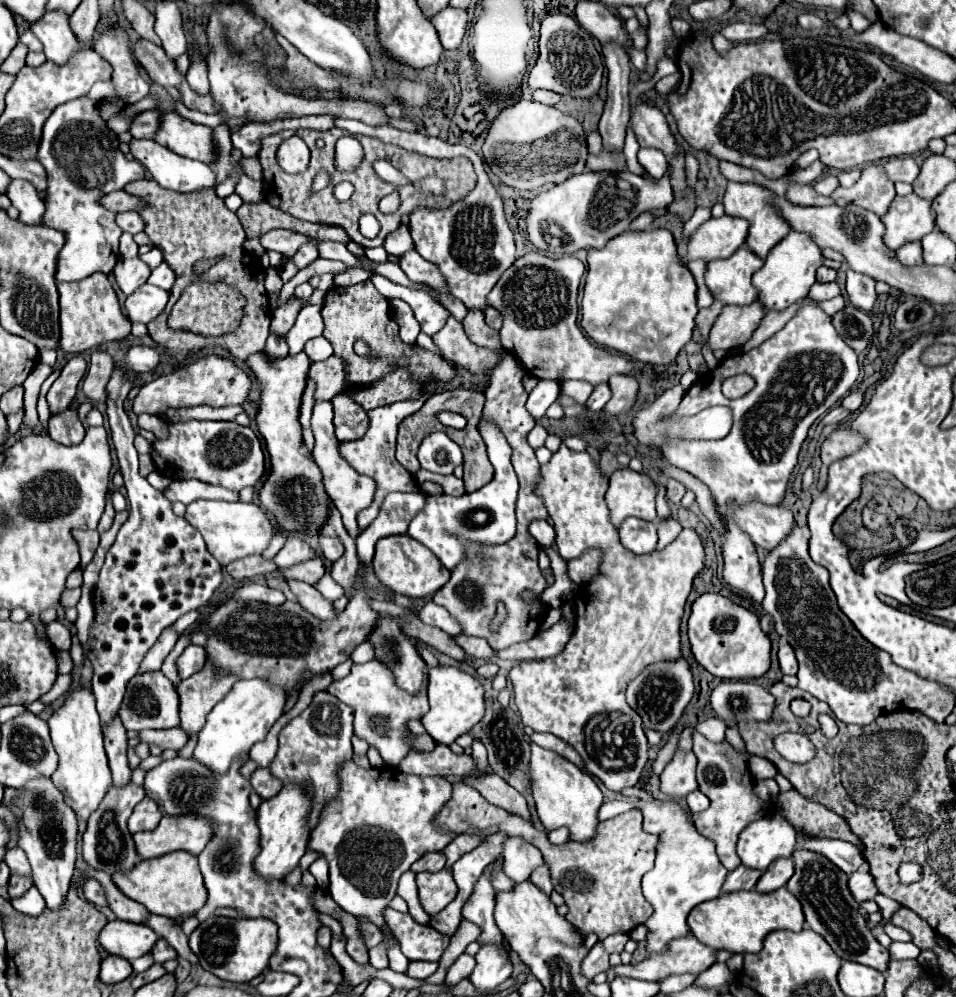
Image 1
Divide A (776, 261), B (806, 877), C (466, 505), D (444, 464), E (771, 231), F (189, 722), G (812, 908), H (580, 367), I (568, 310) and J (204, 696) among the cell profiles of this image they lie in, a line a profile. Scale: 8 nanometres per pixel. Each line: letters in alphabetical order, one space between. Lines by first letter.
A
B G
C
D
E
F J
H I

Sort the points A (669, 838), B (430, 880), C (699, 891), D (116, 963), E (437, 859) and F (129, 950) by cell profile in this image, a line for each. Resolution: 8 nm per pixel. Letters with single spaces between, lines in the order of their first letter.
A C
B
D
E
F

